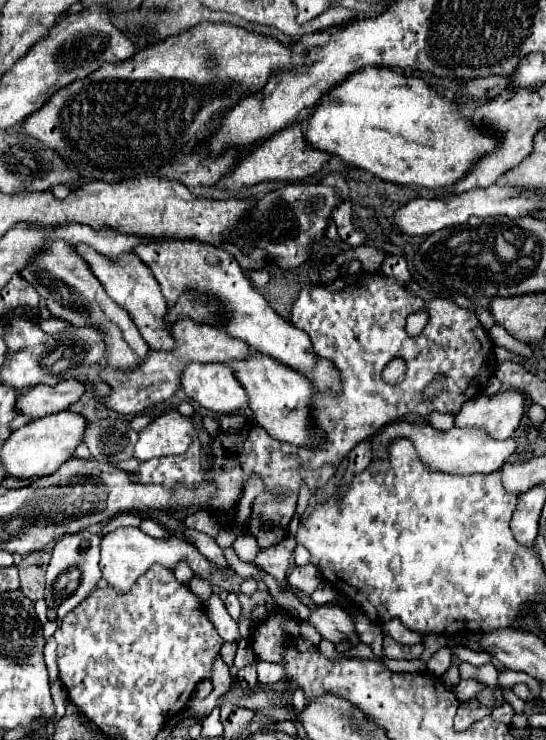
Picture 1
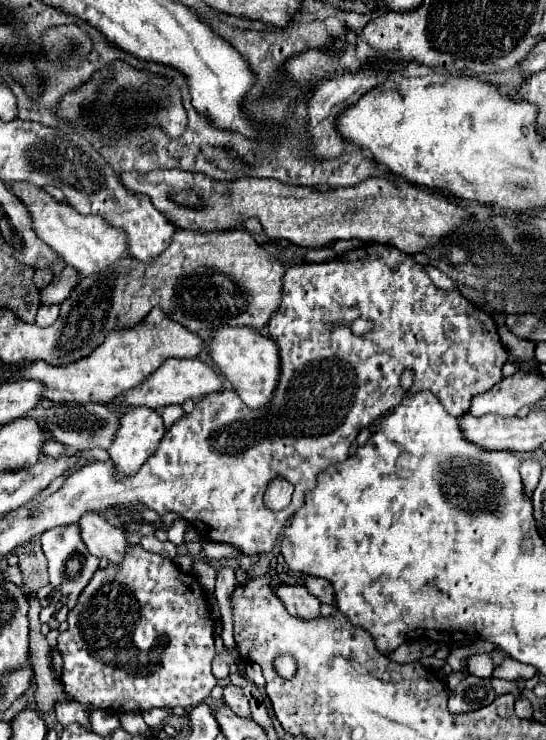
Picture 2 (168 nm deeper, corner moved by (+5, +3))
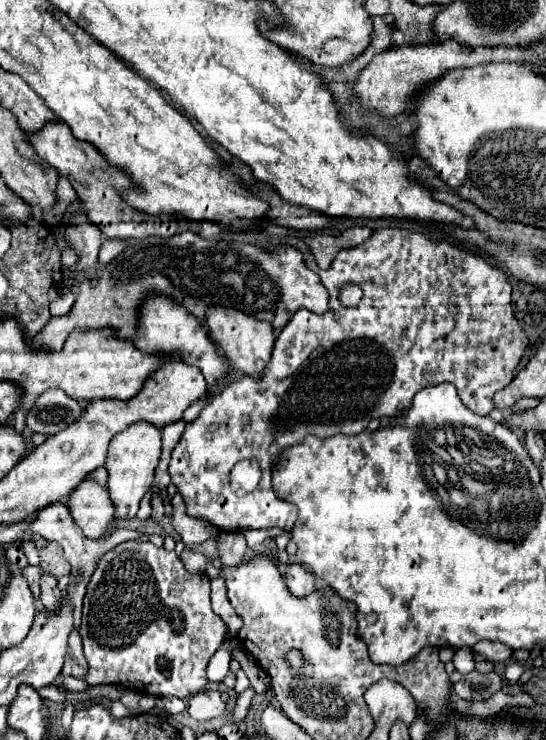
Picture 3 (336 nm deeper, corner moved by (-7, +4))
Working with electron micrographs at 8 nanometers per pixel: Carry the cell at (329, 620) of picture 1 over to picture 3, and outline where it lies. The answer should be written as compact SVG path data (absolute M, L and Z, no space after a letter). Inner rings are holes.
M300 563L288 565L284 579L286 579L288 589L296 597L304 597L304 595L312 593L312 589L314 589L314 575L304 565L300 565Z

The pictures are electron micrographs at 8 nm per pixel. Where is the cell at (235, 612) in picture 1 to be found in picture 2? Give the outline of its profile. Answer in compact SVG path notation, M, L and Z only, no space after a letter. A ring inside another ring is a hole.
M222 568L218 570L216 574L216 590L214 590L214 598L218 602L218 608L220 608L220 616L222 616L222 626L224 626L224 632L222 632L222 638L224 638L224 644L228 648L232 648L232 652L236 654L236 644L234 644L234 636L232 636L232 626L234 626L234 620L232 620L232 602L230 602L230 596L232 592L236 590L236 574L232 568Z

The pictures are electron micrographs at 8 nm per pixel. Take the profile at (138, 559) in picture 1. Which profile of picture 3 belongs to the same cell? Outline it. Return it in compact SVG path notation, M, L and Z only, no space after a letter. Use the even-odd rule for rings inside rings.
M84 481L68 499L68 509L76 525L88 539L100 541L112 525L114 507L108 497L108 489L96 481Z

